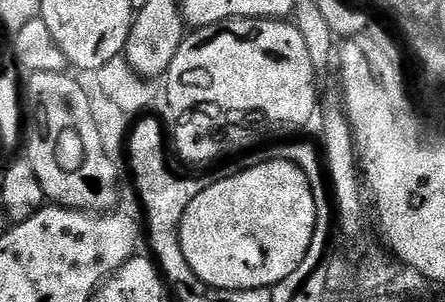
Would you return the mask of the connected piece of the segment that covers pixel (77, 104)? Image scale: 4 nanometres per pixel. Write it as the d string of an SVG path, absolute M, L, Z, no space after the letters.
M32 72L25 80L25 158L37 173L44 197L60 208L76 208L78 212L110 212L119 200L119 172L116 161L105 154L101 146L101 134L97 134L97 122L93 122L93 110L89 110L87 89L73 77L61 72Z

